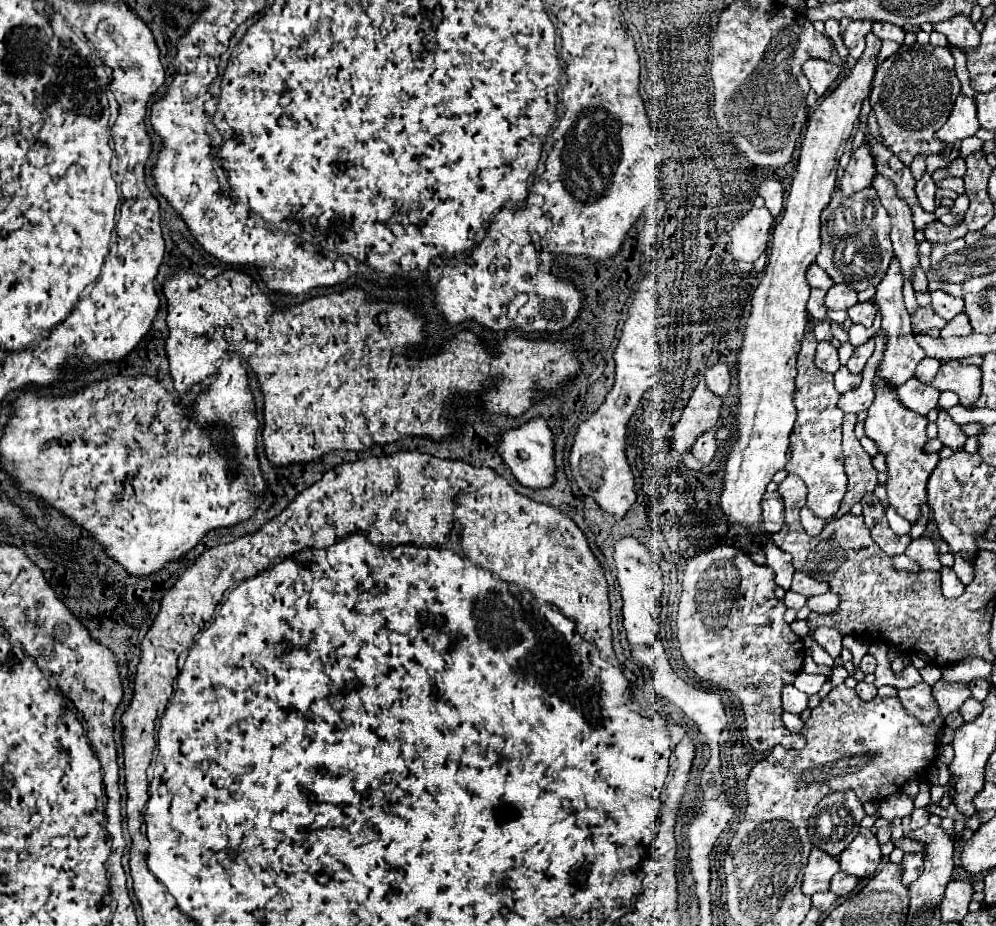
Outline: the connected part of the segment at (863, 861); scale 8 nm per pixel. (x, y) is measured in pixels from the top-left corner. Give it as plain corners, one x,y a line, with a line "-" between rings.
862,828
860,834
852,840
852,844
840,854
842,870
858,878
874,876
880,860
882,860
880,844
874,832
868,828

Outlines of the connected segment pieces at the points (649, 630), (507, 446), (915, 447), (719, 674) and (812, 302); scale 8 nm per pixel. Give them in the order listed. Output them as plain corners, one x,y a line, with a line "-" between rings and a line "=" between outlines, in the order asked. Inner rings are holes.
622,538
616,544
616,568
618,568
618,582
622,588
622,616
624,616
624,630
626,630
626,640
630,646
652,646
654,640
658,638
660,630
660,600
662,600
662,570
658,568
656,560
652,554
636,540
636,538
=
534,418
516,430
504,432
500,446
498,446
498,452
502,454
506,466
512,470
514,478
522,486
534,488
534,490
544,490
544,488
550,488
554,484
554,472
556,472
554,442
552,442
552,432
546,426
544,418
=
874,386
874,392
876,398
874,404
868,408
868,418
866,418
866,436
874,440
878,452
886,456
888,504
910,524
916,524
922,506
928,502
926,498
928,478
940,460
938,454
926,452
928,418
904,410
904,406
896,402
896,390
884,390
884,386
=
718,546
718,554
702,556
702,562
690,564
684,572
684,586
676,606
676,640
678,652
686,666
702,680
712,682
724,690
736,694
742,702
746,718
748,742
758,752
768,752
782,744
784,748
804,748
806,738
792,734
782,724
782,686
792,684
804,664
804,644
796,644
798,636
784,622
786,606
774,596
774,574
768,566
758,566
748,554
734,546
-
698,588
698,606
694,606
694,592
-
726,636
740,636
738,644
726,644
=
812,288
810,300
808,300
808,314
810,314
814,320
826,320
826,304
824,304
824,296
826,296
826,290

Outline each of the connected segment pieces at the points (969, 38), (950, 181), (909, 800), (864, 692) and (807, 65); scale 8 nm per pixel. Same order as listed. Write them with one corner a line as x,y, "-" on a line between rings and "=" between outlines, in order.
950,18
948,22
932,24
932,30
942,32
952,46
962,50
970,50
980,44
980,34
976,32
970,18
=
947,177
937,183
939,188
950,189
958,195
965,193
964,181
961,177
=
904,790
880,800
880,816
886,818
886,820
892,820
892,818
902,818
906,814
910,814
914,810
914,798
908,796
=
858,682
858,686
856,686
856,694
858,694
864,702
876,698
876,692
878,692
876,686
874,686
874,684
868,684
868,682
=
808,60
808,62
804,62
802,70
804,70
806,78
810,80
812,90
818,96
824,96
830,90
830,86
834,84
834,80
840,76
840,68
826,60

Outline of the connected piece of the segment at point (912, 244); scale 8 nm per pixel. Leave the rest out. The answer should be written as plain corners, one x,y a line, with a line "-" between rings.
876,174
872,180
872,188
876,190
882,206
888,210
890,220
892,220
892,230
890,230
890,240
894,246
894,254
900,260
902,274
904,278
912,278
914,266
918,266
918,244
914,240
914,224
912,224
912,210
896,194
896,186
892,180
884,178
882,174

